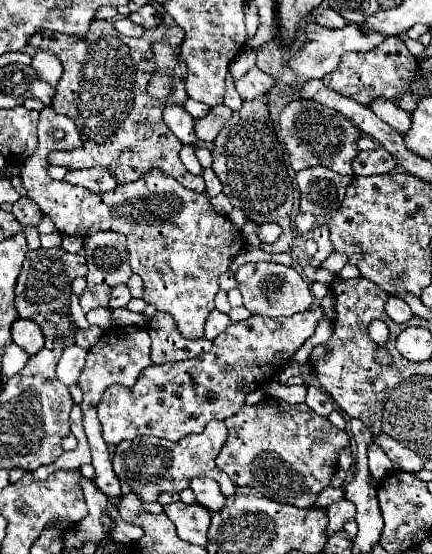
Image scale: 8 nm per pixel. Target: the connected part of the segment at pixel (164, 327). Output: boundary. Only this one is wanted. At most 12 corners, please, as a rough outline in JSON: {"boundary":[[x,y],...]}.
{"boundary":[[152,316],[150,358],[154,364],[190,360],[210,352],[205,337],[184,338],[176,320]]}

